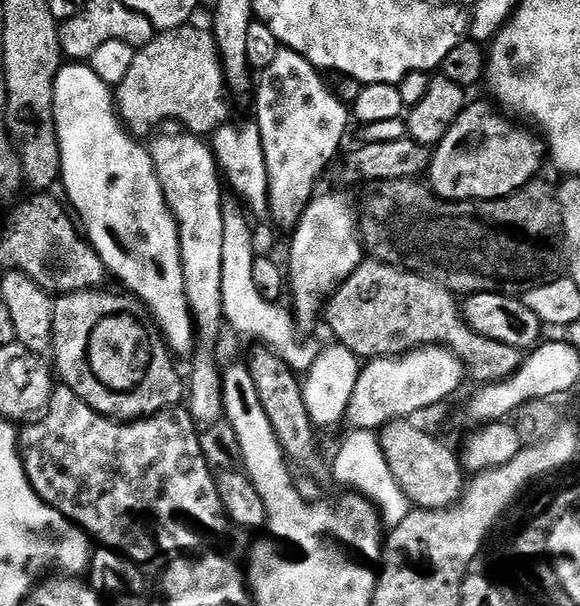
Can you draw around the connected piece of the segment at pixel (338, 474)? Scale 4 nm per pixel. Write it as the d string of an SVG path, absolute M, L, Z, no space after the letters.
M351 431L347 434L349 435L331 463L331 474L334 482L351 486L348 488L359 492L364 498L374 503L379 509L380 518L388 528L396 527L413 509L413 504L403 491L384 455L380 438L373 433Z

